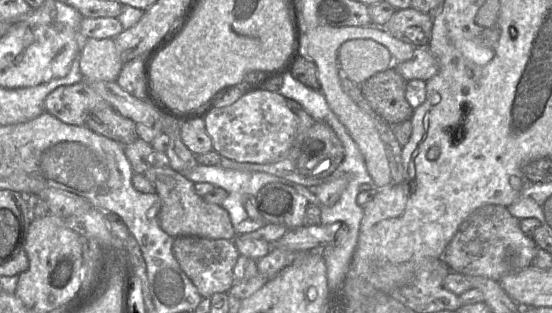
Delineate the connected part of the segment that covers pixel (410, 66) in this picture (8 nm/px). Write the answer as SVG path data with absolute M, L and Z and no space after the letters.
M428 45L417 46L412 57L404 62L394 63L390 66L406 80L421 79L425 82L437 74L439 64L430 51Z

